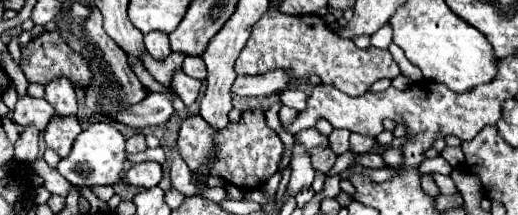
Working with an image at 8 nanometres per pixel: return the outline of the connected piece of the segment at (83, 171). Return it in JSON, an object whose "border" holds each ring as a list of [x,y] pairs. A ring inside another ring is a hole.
{"border":[[[90,122],[88,130],[78,134],[72,152],[58,162],[56,170],[74,186],[114,184],[120,180],[124,160],[124,136],[110,122]]]}

